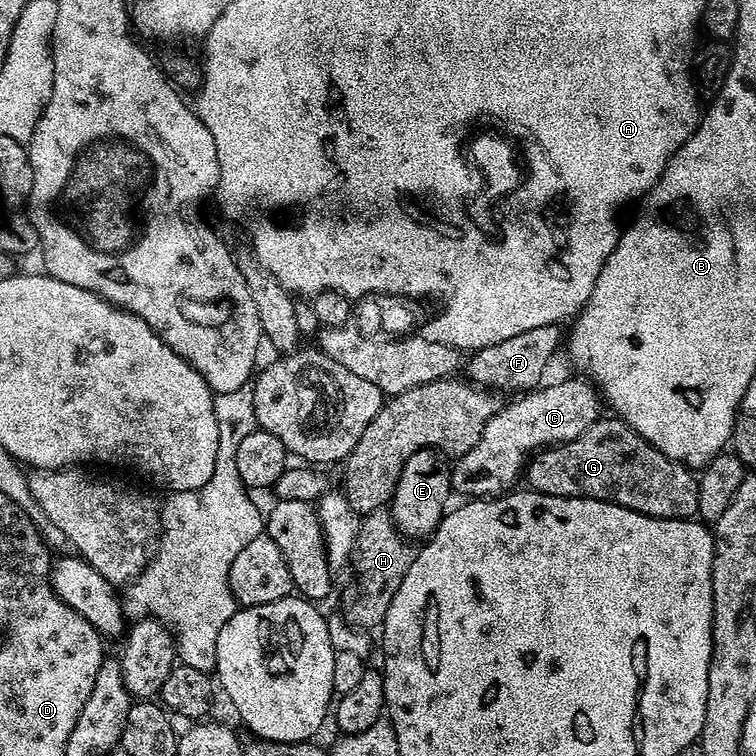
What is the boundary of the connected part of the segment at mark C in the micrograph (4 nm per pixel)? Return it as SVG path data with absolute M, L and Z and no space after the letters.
M579 378L580 380L564 380L561 384L552 384L547 388L547 386L541 386L535 390L525 391L523 394L517 395L520 396L517 398L513 404L505 403L501 407L500 411L494 414L494 418L490 418L490 422L486 422L486 430L482 430L482 438L478 438L478 446L474 446L474 450L470 450L467 454L462 457L459 457L451 465L450 471L452 473L452 487L457 493L461 492L461 497L464 498L495 498L497 496L505 495L517 487L516 479L521 479L522 473L525 471L526 465L530 457L553 445L553 444L565 444L571 440L577 440L580 435L583 434L586 430L590 430L596 424L596 421L601 419L602 412L600 412L600 404L602 408L602 397L595 384L587 378Z

